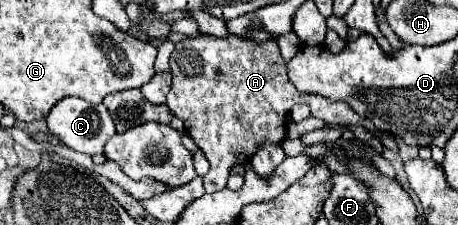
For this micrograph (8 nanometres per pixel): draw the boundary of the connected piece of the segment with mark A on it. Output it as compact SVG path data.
M201 35L195 39L183 39L175 43L175 51L171 53L171 89L167 93L165 105L169 111L179 117L185 123L185 131L189 137L201 147L201 151L207 155L211 169L203 177L205 179L205 191L215 193L225 189L229 171L233 165L247 163L259 145L263 143L281 143L285 139L285 119L295 103L309 103L311 113L317 119L323 119L325 123L333 123L339 127L351 127L361 123L361 117L343 101L329 101L321 95L307 95L299 93L287 79L285 61L279 55L279 47L273 39L265 43L255 43L241 37L213 37L213 35Z

